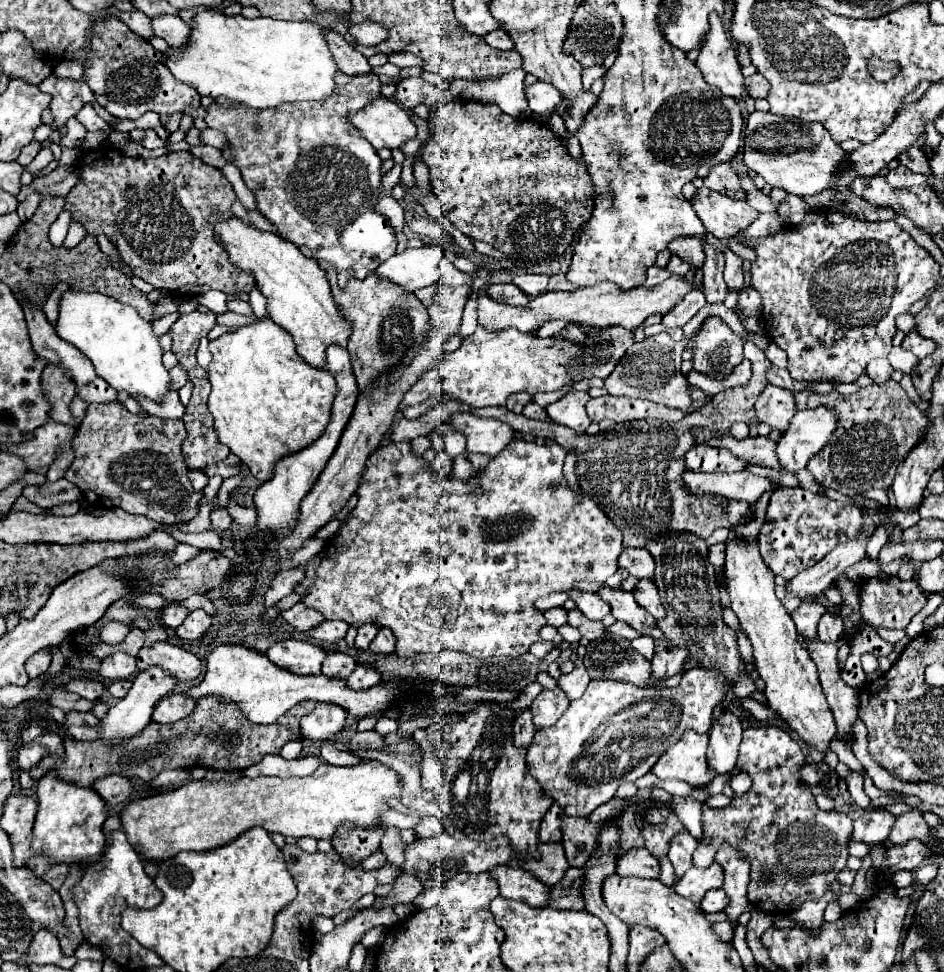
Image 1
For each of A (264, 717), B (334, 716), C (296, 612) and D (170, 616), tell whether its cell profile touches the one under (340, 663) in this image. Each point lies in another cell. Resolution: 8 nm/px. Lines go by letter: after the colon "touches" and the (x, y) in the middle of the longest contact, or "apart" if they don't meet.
A: touches (333, 677)
B: apart
C: apart
D: apart

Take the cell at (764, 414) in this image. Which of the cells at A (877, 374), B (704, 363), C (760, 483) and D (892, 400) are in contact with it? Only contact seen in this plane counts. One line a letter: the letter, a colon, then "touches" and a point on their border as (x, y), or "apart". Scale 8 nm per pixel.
A: apart
B: apart
C: apart
D: touches (795, 401)

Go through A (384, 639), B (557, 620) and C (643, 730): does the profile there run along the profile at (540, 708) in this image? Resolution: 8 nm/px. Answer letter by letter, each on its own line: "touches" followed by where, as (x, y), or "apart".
A: apart
B: apart
C: touches (557, 719)

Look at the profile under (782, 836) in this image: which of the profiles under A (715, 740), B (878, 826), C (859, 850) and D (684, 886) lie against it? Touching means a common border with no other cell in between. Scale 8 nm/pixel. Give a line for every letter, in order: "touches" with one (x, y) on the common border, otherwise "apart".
A: touches (738, 748)
B: touches (852, 828)
C: touches (847, 846)
D: touches (703, 867)

